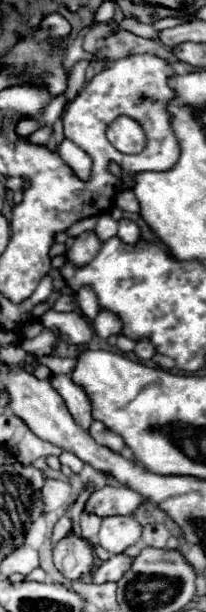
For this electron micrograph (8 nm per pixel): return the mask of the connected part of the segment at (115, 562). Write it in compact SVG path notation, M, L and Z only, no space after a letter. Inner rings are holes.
M115 554L109 560L105 560L99 568L93 570L91 582L93 584L103 584L103 582L119 582L119 578L129 570L133 558L125 554Z

